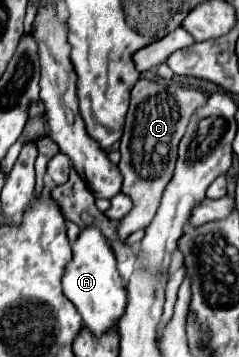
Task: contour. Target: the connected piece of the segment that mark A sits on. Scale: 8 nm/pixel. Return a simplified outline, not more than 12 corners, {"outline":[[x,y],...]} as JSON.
{"outline":[[80,229],[62,293],[94,335],[124,315],[116,255]]}

